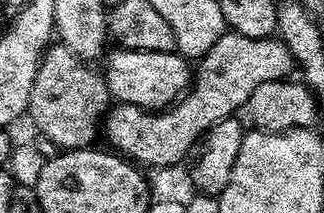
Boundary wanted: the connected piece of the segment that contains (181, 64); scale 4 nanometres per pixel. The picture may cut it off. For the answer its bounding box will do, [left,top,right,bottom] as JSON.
[104,48,192,111]

